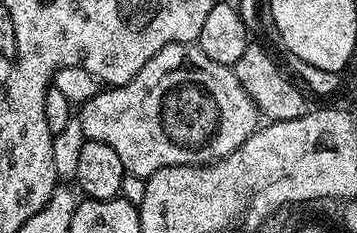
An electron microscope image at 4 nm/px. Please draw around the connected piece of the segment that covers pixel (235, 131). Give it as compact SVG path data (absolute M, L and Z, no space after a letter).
M171 42L160 49L126 85L100 90L81 103L78 117L85 139L110 144L122 160L125 171L143 180L162 167L209 165L218 154L247 140L260 122L256 105L237 82L231 67L211 60L199 45L179 42Z

